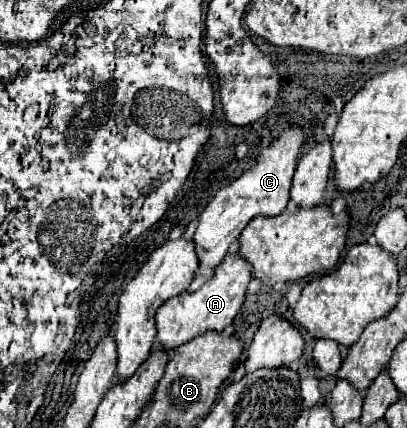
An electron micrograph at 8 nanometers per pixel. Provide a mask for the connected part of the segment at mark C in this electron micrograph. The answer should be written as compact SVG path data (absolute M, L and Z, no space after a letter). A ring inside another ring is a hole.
M290 127L286 129L280 139L276 139L270 147L264 147L256 159L256 163L238 179L234 179L230 185L222 187L214 199L208 203L208 207L200 213L196 233L192 237L196 245L198 255L198 271L194 273L194 281L186 287L186 293L192 293L200 289L212 275L218 263L234 249L234 243L238 241L242 229L258 215L262 217L276 217L284 211L284 207L290 201L290 185L292 175L296 169L296 157L300 153L300 147L304 143L302 129Z

